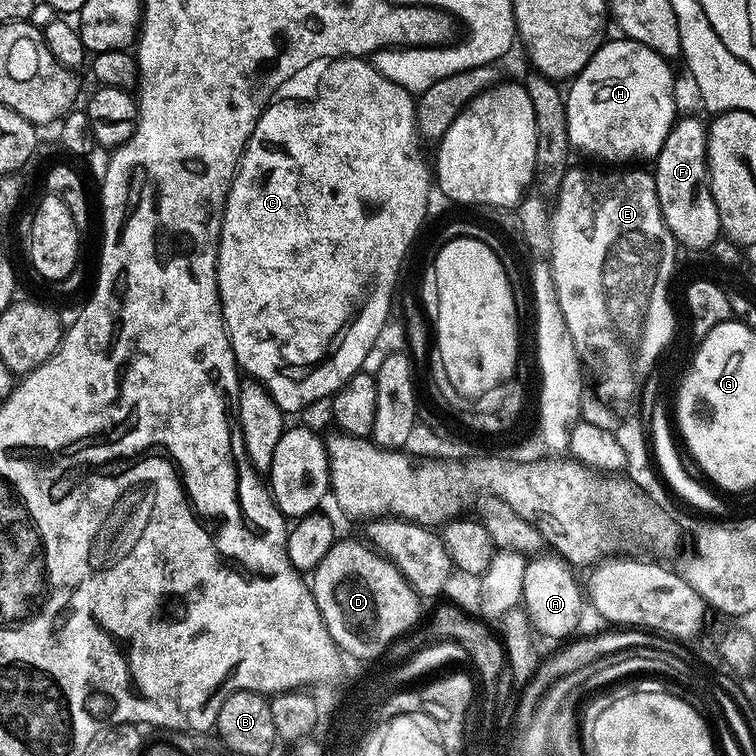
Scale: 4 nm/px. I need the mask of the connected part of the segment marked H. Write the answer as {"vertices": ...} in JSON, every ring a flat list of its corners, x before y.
{"vertices":[[627,38,619,39,609,39,601,44,600,49,590,58,590,62,586,62,586,66,567,85,569,88,566,88,564,105,568,123,568,143,573,149,581,148,582,151,589,152,600,160,652,162,662,150,672,125,678,119,676,96,672,93,673,65,642,42]]}

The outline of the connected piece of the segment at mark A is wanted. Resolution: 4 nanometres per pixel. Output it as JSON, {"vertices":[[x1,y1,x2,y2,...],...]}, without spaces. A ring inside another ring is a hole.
{"vertices":[[536,554,527,561,525,577,522,581,523,607,529,619,545,637,564,636,568,638,580,624,580,596,582,600,582,584,576,581,573,565,559,554]]}

